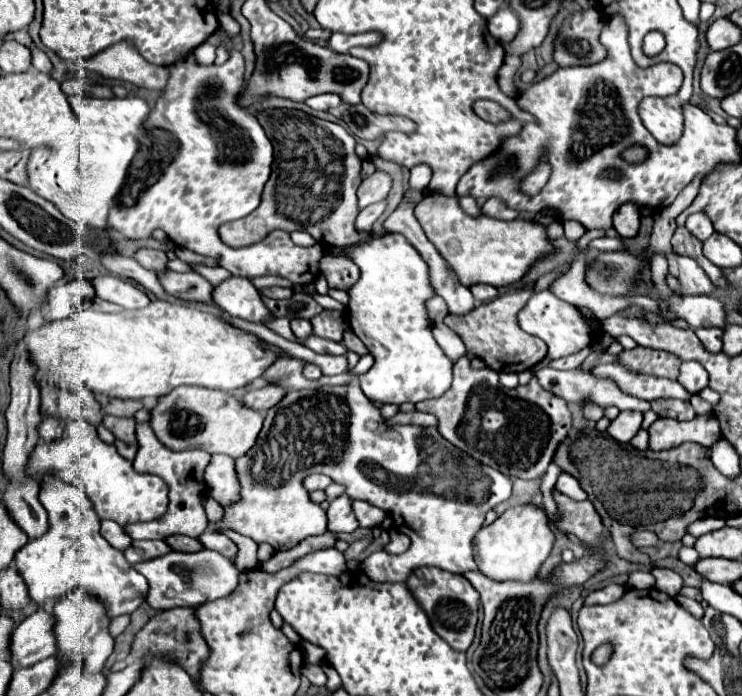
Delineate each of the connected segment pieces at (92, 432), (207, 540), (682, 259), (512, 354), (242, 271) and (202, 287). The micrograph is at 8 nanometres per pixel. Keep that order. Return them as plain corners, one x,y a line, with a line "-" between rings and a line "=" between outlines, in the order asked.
85,420
69,422
67,432
63,432
63,440
53,440
53,442
39,440
39,444
35,446
35,452
31,452
31,464
27,464
27,476
31,476
31,480
35,480
39,486
43,486
43,476
47,472
51,472
51,476
59,476
59,480
63,480
65,484
75,484
75,486
83,488
87,492
87,498
95,504
97,516
101,520
113,520
121,526
131,524
131,522
147,522
147,520
161,518
169,504
165,482
157,476
137,474
133,470
131,462
127,462
123,456
119,456
115,446
105,444
97,436
97,430
91,424
87,424
=
205,530
203,536
199,536
199,542
203,544
203,548
217,550
223,556
227,556
229,560
235,558
235,554
237,554
237,546
225,534
219,534
219,532
213,532
213,530
=
675,254
675,258
679,264
679,282
681,282
681,290
677,294
697,296
697,294
709,294
713,290
709,276
703,272
703,268
695,260
679,254
=
515,290
503,296
497,296
491,302
479,304
477,308
473,308
471,312
463,314
463,316
445,316
445,324
459,334
459,338
463,340
467,354
473,354
477,358
481,358
491,370
495,372
525,372
531,370
533,366
537,366
545,354
547,354
547,346
541,338
535,338
527,332
523,332
517,324
517,312
527,304
527,300
531,298
533,290
=
193,52
189,56
181,56
175,64
169,66
171,76
167,82
165,92
157,100
153,112
143,122
143,136
139,138
137,152
129,160
125,168
123,182
119,186
119,192
115,196
115,202
111,206
109,224
117,232
121,232
127,238
149,238
153,230
161,228
169,240
173,240
177,246
189,248
203,256
219,258
221,266
227,268
233,276
283,276
291,280
293,284
311,284
319,274
319,262
323,254
321,244
313,246
295,246
287,232
281,234
269,234
263,242
257,246
243,246
243,248
231,248
219,238
219,226
229,220
243,218
253,212
253,208
261,202
261,192
265,182
271,176
271,162
273,162
273,146
269,138
265,136
261,124
253,114
249,114
239,104
239,92
243,90
243,56
241,52
231,52
231,60
225,64
209,64
201,66
=
165,272
159,274
159,280
163,284
163,288
177,296
177,298
185,298
185,300
199,300
199,302
209,302
211,300
211,292
213,286
197,272
187,272
187,274
179,274
179,272

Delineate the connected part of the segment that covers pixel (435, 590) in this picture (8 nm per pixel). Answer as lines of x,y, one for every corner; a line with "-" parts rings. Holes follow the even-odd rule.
423,566
417,568
415,572
411,572
411,576
407,578
407,588
413,594
413,598
419,602
419,606
425,610
425,614
429,616
429,624
431,628
455,650
465,652
469,648
469,644
475,638
475,626
477,626
477,602
479,602
479,594
475,592
475,588
469,584
469,580
465,580
459,574
451,574
433,566
-
425,580
429,580
431,584
425,586

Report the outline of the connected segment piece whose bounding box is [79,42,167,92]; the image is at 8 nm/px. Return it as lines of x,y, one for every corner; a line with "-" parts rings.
129,42
115,44
113,48
107,48
89,60
81,60
79,64
105,78
131,82
147,90
161,92
167,82
167,66
149,64
135,48
131,48

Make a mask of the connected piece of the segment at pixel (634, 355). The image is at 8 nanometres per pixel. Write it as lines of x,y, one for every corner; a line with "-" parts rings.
635,346
633,350
623,350
617,358
617,364
623,364
629,372
635,374
649,374
669,380
677,380
679,376
679,358
675,354
643,346

